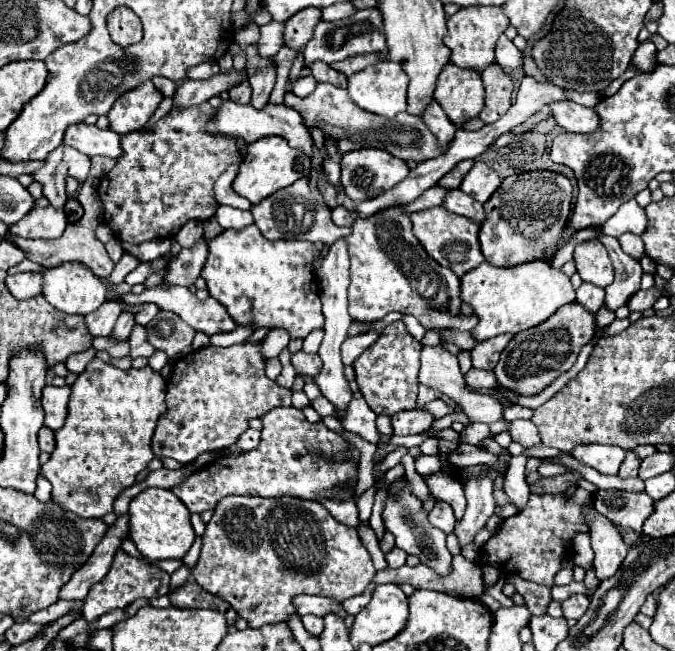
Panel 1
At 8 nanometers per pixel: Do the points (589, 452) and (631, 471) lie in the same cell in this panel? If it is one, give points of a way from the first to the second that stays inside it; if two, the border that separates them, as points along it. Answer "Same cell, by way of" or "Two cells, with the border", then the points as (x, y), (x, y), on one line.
Two cells, with the border (618, 475), (618, 470), (620, 469), (620, 466), (623, 464), (623, 461), (625, 461), (628, 452)

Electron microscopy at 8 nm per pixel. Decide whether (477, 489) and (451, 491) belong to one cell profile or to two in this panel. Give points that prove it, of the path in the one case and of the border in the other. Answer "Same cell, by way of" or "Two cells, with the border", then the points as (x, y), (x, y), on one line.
Two cells, with the border (456, 520), (461, 520), (463, 518), (463, 515), (465, 515), (466, 497), (464, 494), (464, 486)

